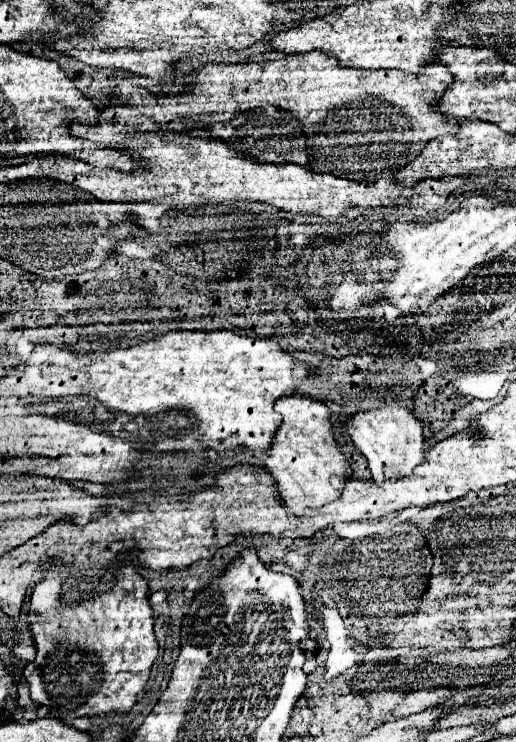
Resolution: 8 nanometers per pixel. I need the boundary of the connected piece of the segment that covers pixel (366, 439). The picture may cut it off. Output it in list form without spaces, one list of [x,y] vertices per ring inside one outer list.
[[[392,400],[386,406],[352,414],[346,422],[346,432],[354,446],[366,456],[372,470],[372,480],[384,482],[406,476],[424,460],[424,434],[416,416],[400,402]]]

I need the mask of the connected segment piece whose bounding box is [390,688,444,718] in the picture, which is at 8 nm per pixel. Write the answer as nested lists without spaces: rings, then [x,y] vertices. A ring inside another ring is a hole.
[[[418,688],[418,690],[410,690],[408,698],[404,698],[398,708],[394,708],[390,714],[392,718],[402,718],[402,716],[410,716],[416,712],[422,712],[424,708],[438,704],[444,698],[444,688]]]

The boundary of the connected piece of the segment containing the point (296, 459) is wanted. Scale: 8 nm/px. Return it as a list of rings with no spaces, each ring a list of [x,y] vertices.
[[[292,394],[280,398],[274,408],[282,414],[282,424],[274,434],[264,468],[276,480],[276,490],[280,492],[290,512],[300,516],[304,508],[320,508],[340,498],[344,480],[350,478],[352,468],[334,442],[328,406],[308,396]]]

